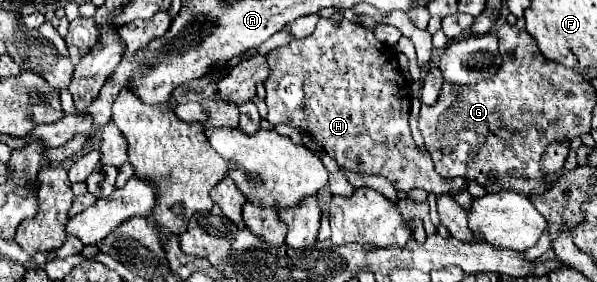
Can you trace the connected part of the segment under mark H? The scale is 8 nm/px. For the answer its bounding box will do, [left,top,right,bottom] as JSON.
[266,18,466,198]

